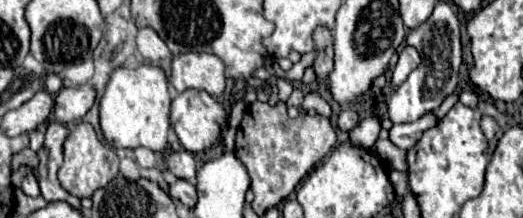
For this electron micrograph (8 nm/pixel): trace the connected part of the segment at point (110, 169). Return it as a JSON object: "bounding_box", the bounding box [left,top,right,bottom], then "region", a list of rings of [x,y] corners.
{"bounding_box":[58,122,118,198],"region":[[[78,122],[66,136],[64,142],[64,164],[58,170],[58,180],[64,190],[68,190],[76,198],[92,196],[94,190],[106,186],[118,174],[118,156],[112,148],[106,148],[94,128],[88,122]]]}

